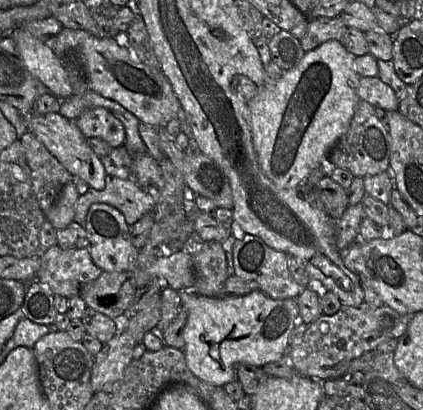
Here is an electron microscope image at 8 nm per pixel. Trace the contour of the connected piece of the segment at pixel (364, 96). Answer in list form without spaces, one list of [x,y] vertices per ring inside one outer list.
[[[361,77],[357,88],[358,97],[375,108],[398,111],[399,99],[394,90],[378,77]]]

